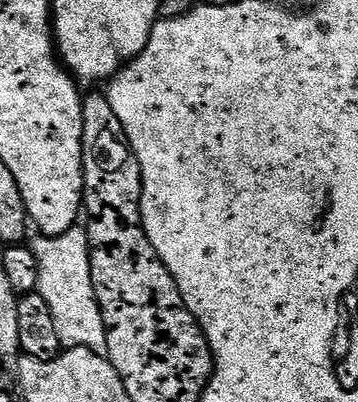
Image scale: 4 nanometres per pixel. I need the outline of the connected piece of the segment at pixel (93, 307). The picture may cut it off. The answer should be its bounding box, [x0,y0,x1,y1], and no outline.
[31,225,107,354]

